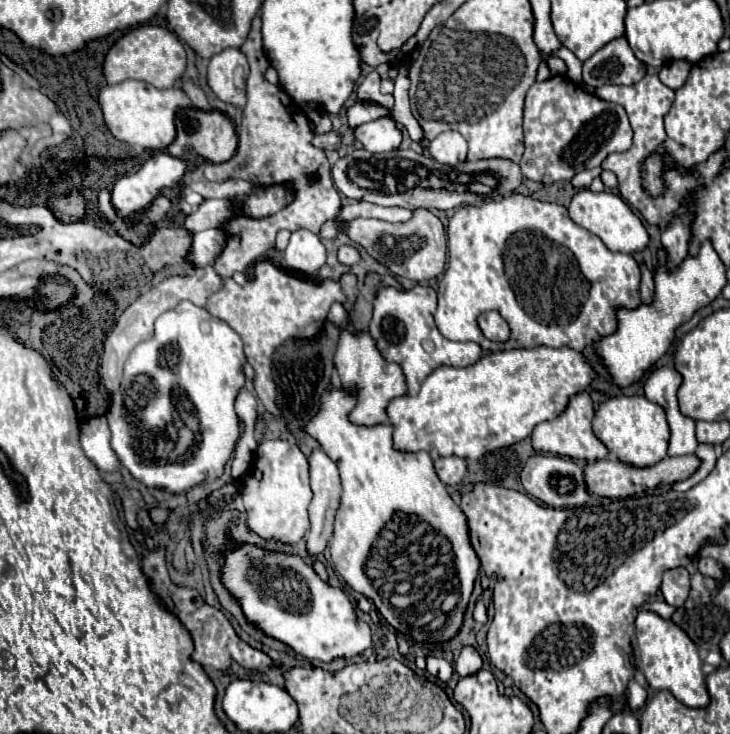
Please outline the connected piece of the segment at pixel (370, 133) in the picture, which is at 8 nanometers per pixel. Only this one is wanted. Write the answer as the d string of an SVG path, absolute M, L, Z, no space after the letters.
M390 115L358 125L354 129L354 137L370 153L388 153L398 149L402 143L402 131Z

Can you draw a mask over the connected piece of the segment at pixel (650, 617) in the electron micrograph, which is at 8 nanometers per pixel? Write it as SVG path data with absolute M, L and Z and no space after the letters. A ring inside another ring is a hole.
M640 611L636 615L636 647L640 669L652 689L668 689L678 701L688 707L706 707L710 703L698 649L676 623L662 619L654 611Z

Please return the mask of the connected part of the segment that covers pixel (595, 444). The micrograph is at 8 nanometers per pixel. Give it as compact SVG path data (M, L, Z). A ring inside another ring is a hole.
M588 391L576 393L570 397L564 413L552 421L544 421L534 427L532 431L532 447L536 451L544 453L554 453L560 457L570 457L570 459L580 459L580 461L598 461L608 455L608 449L604 443L592 433L592 417L594 417L594 407Z

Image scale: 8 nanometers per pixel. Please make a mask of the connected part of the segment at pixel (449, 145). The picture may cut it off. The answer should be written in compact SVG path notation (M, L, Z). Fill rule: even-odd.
M444 131L430 141L430 155L444 165L460 165L466 161L466 139L458 131Z

